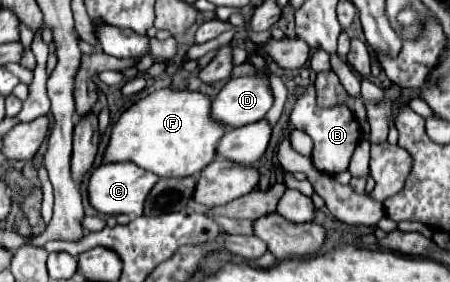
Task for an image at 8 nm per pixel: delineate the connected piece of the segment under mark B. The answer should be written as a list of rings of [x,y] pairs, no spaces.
[[[310,81],[304,87],[302,97],[296,99],[296,105],[292,109],[290,115],[290,123],[308,133],[314,141],[314,149],[312,149],[312,163],[316,165],[316,169],[320,173],[328,173],[328,175],[336,175],[348,169],[350,157],[354,153],[354,149],[360,145],[360,123],[356,121],[356,117],[352,115],[352,111],[346,105],[336,105],[330,109],[322,109],[316,105],[316,89],[314,83]]]

